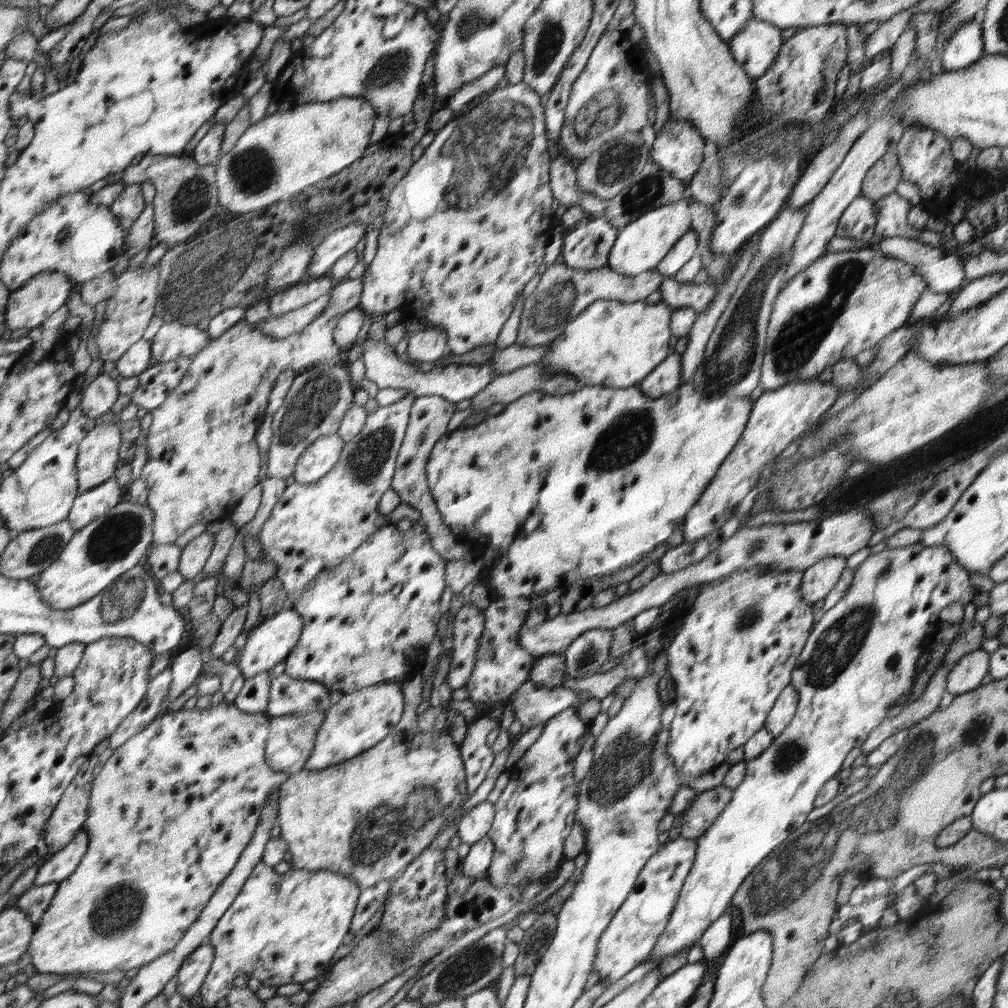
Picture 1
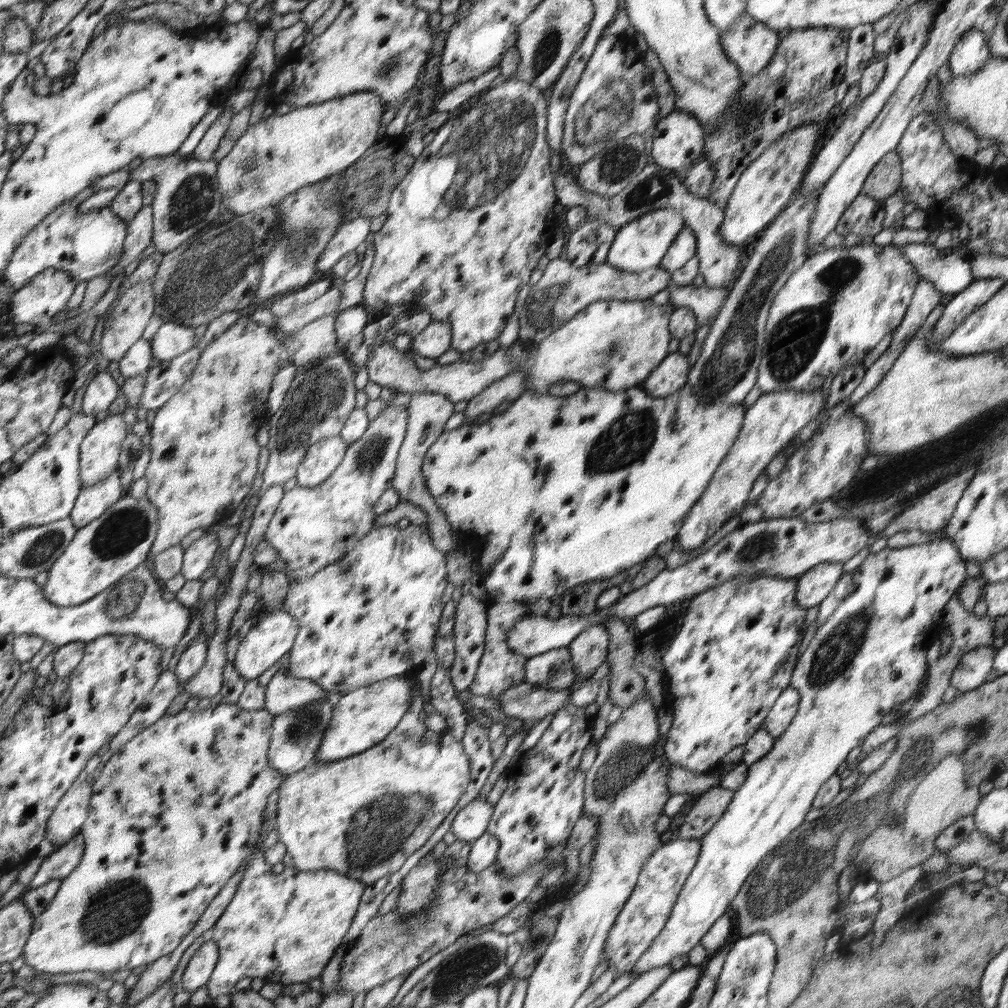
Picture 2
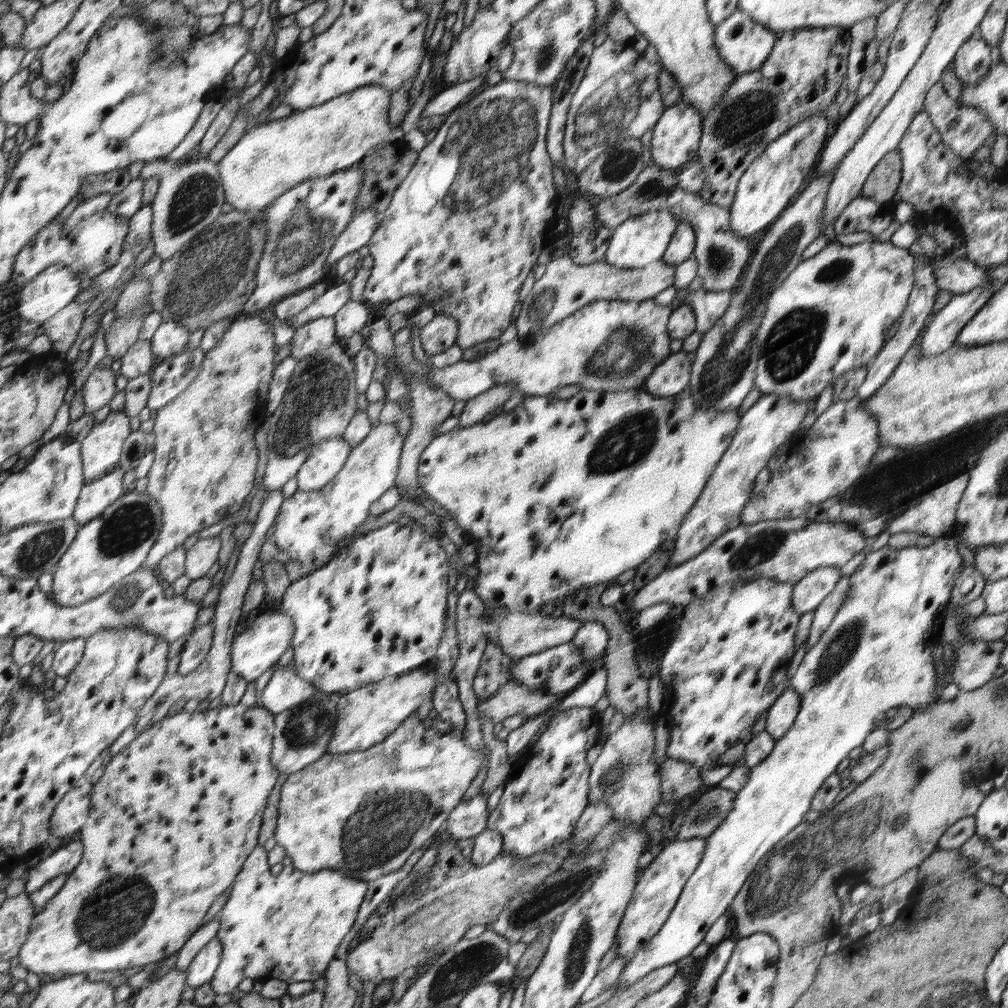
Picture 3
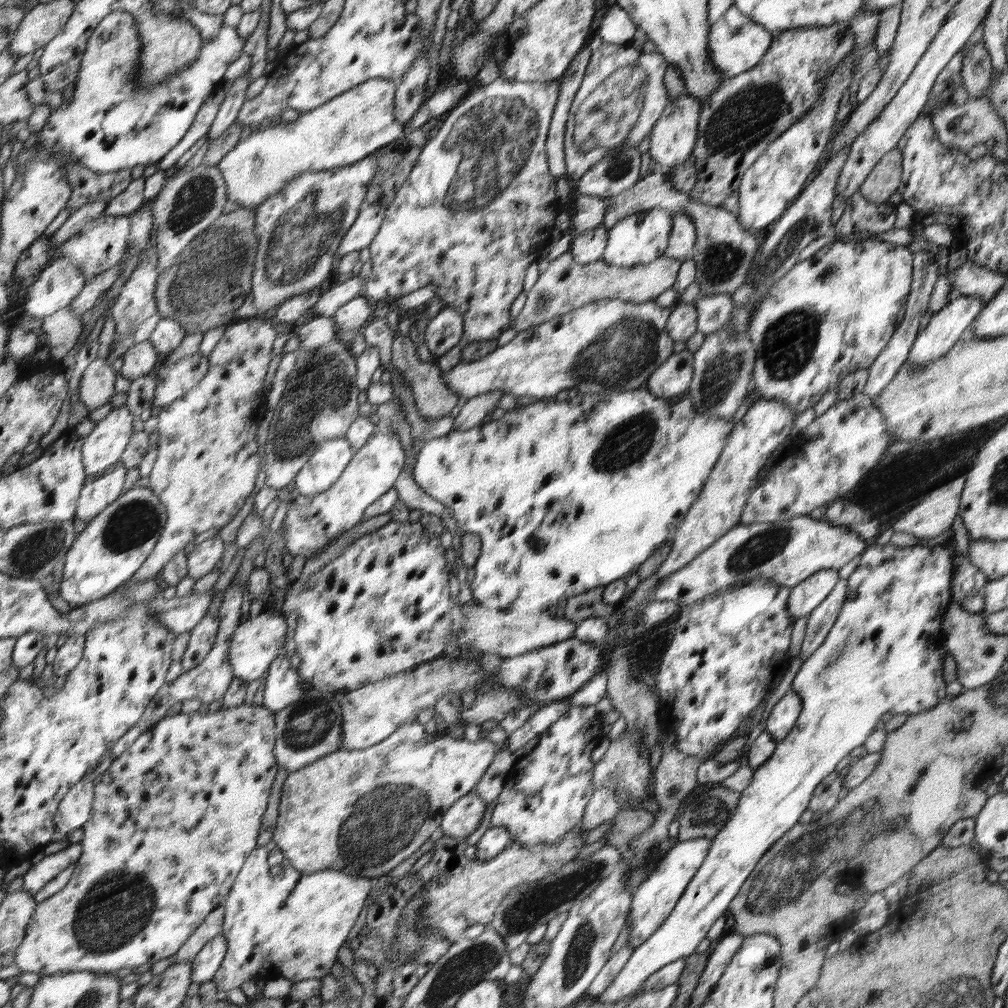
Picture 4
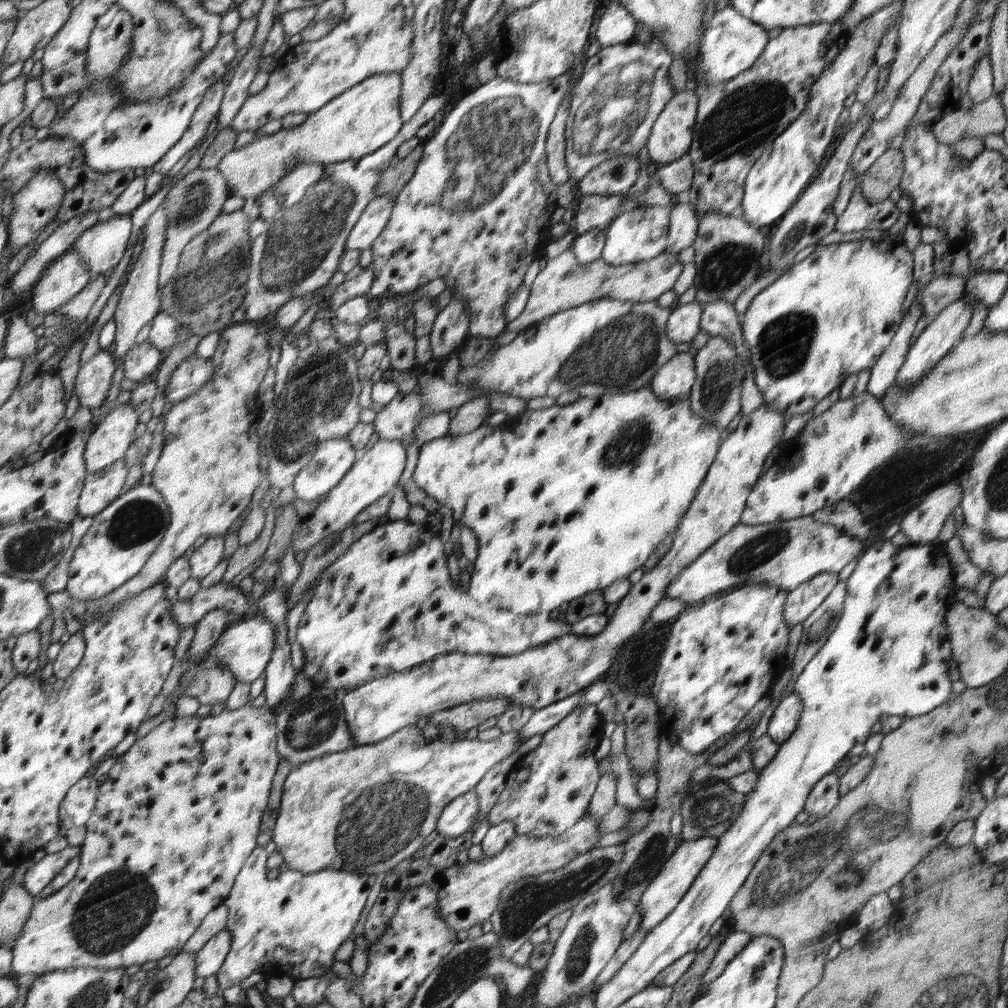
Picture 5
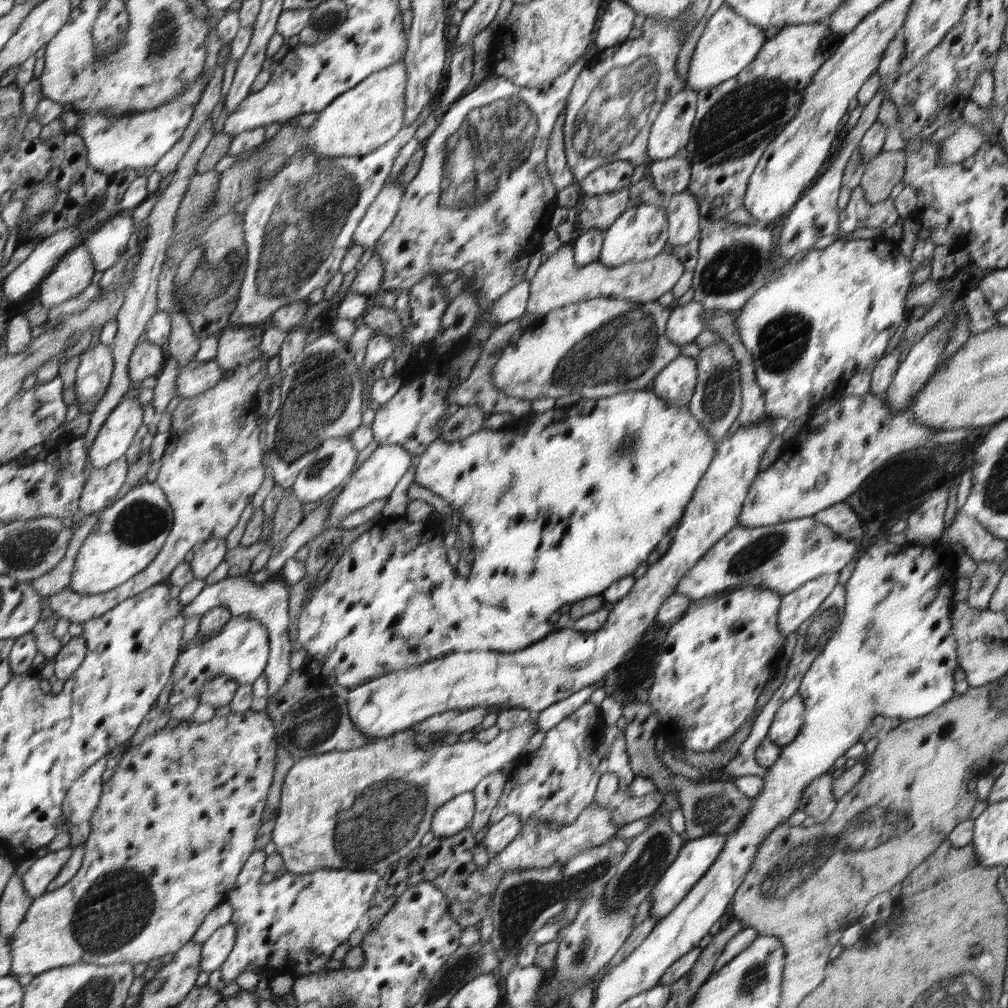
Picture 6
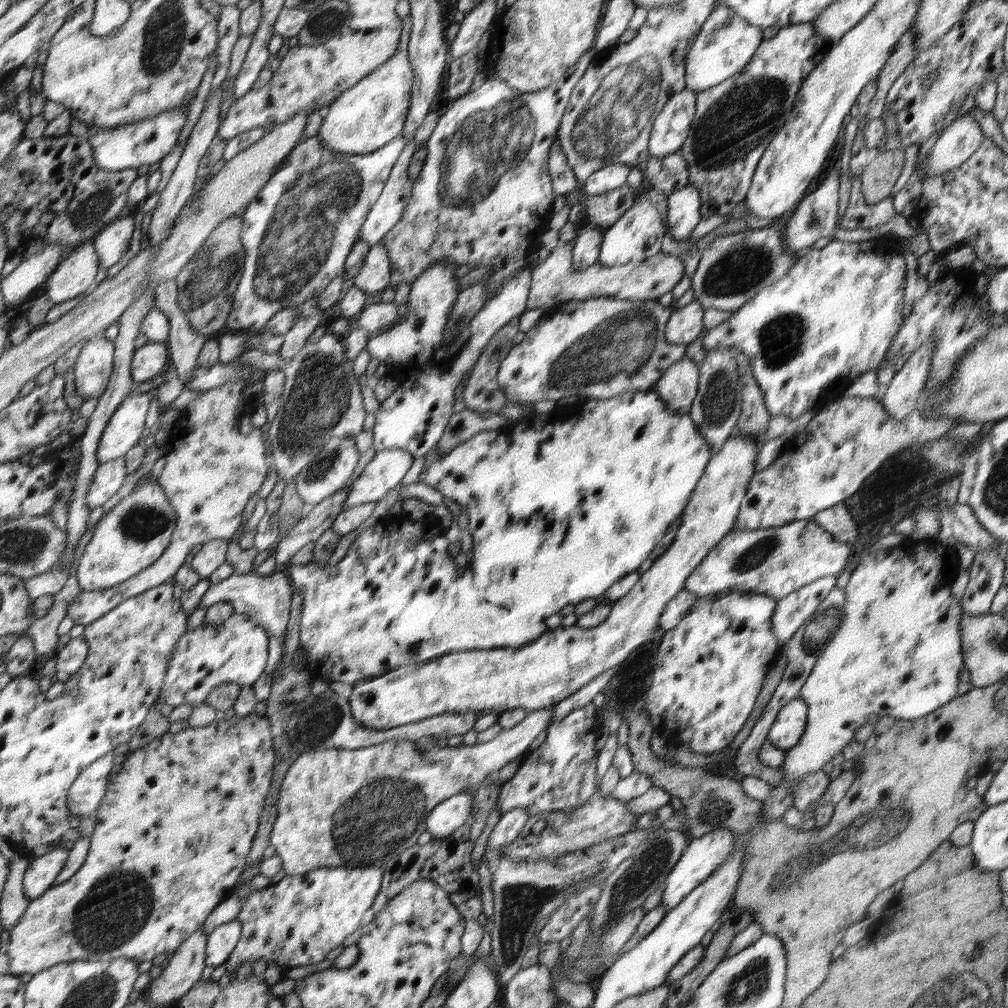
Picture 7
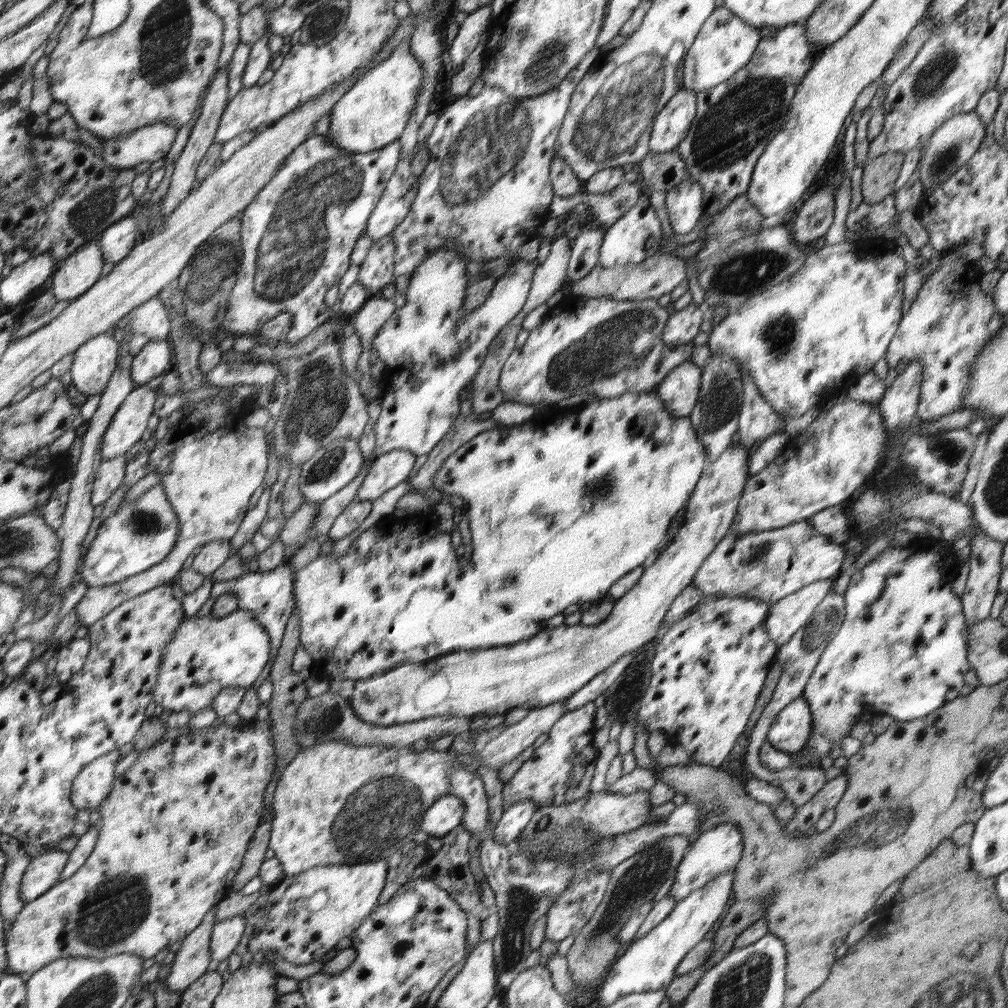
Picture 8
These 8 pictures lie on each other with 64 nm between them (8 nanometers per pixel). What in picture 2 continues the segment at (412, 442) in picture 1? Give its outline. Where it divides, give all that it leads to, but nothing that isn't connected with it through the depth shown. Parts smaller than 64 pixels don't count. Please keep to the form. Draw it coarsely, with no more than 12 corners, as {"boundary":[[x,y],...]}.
{"boundary":[[411,394],[392,488],[426,511],[436,547],[458,551],[452,526],[428,492],[424,456],[444,432],[454,403]]}

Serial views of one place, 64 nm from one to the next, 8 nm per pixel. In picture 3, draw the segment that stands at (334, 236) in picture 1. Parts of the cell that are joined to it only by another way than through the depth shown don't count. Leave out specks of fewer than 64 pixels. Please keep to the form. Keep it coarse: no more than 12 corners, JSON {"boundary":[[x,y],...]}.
{"boundary":[[358,212],[332,248],[328,263],[367,246],[380,217]]}

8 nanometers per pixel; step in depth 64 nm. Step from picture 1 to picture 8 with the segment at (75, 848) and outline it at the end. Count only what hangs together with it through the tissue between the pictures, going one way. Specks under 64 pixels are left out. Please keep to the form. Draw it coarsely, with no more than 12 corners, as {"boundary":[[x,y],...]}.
{"boundary":[[46,851],[34,857],[24,875],[28,903],[60,881],[71,852]]}

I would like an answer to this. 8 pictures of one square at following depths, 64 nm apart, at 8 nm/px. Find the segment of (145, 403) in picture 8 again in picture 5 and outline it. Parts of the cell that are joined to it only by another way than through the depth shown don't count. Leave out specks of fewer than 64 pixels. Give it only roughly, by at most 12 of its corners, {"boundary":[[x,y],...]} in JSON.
{"boundary":[[130,402],[95,428],[90,476],[124,459],[142,413]]}

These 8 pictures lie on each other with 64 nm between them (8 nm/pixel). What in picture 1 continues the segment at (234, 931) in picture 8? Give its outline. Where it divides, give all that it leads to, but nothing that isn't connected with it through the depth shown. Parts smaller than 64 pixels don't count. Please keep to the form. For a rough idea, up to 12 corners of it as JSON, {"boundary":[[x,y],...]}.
{"boundary":[[216,945],[192,953],[172,990],[191,1000],[200,994],[216,960]]}

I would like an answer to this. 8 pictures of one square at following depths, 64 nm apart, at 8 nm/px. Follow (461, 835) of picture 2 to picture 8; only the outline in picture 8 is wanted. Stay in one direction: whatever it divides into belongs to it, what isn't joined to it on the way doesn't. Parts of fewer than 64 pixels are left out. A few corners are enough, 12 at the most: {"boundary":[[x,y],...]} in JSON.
{"boundary":[[442,796],[422,816],[420,828],[437,837],[462,822],[456,796]]}

